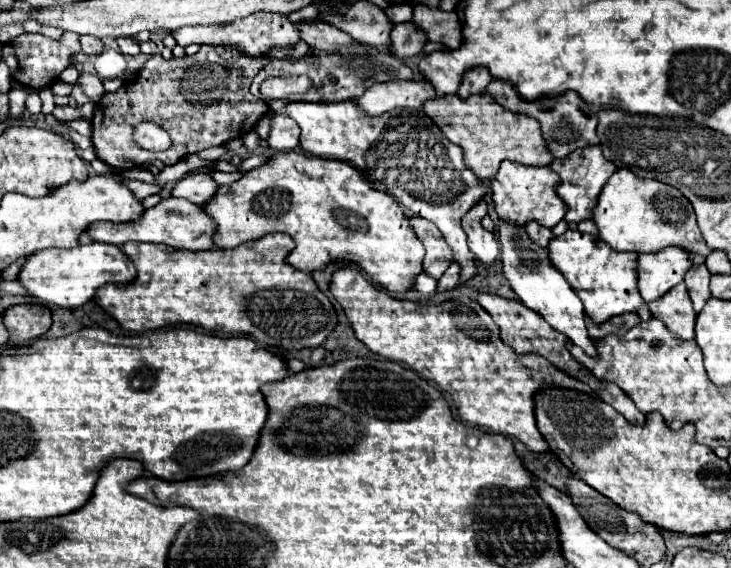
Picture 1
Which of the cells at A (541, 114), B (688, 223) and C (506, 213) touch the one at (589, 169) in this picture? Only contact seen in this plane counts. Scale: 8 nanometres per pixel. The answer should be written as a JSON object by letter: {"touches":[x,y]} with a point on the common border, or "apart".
{"A":{"touches":[576,149]},"B":{"touches":[600,192]},"C":{"touches":[558,192]}}

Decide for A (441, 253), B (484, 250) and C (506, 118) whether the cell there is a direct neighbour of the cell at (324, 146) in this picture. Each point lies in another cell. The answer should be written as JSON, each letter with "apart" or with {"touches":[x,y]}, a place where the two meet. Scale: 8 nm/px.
{"A":{"touches":[439,230]},"B":{"touches":[464,230]},"C":{"touches":[455,144]}}

